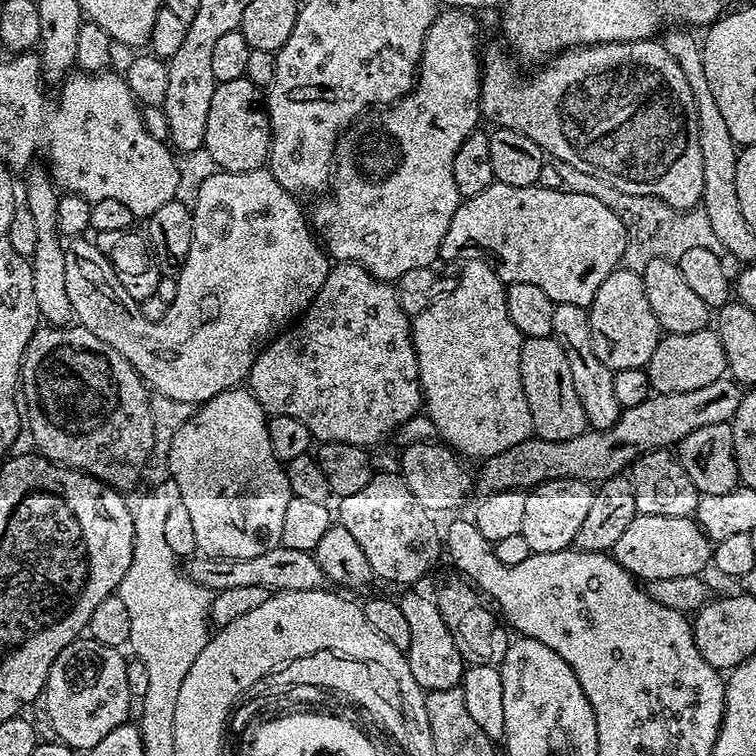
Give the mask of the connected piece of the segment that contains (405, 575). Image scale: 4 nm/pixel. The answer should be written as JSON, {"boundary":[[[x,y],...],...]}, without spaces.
{"boundary":[[[377,471],[370,478],[370,482],[366,482],[366,486],[358,490],[358,494],[341,496],[338,504],[338,523],[346,530],[350,530],[350,535],[357,540],[358,546],[362,546],[372,567],[372,575],[377,581],[389,580],[392,584],[416,586],[419,585],[416,583],[439,562],[440,556],[442,560],[442,536],[441,533],[440,536],[436,533],[436,524],[432,521],[435,520],[433,513],[428,512],[426,506],[422,506],[422,502],[414,498],[414,494],[410,494],[410,486],[406,486],[404,479],[395,471]]]}

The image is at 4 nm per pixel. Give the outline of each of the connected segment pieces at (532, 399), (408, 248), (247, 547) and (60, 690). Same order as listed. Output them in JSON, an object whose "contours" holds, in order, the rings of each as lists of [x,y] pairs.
{"contours":[[[[554,337],[525,338],[520,355],[522,390],[530,406],[533,433],[542,440],[569,440],[580,436],[589,427],[586,410],[574,390],[574,377],[570,374],[570,362],[566,362],[566,350],[558,346]]],[[[448,8],[437,15],[435,22],[424,39],[420,67],[416,83],[407,96],[394,104],[387,105],[376,124],[376,136],[364,136],[359,140],[356,136],[345,135],[334,157],[334,175],[330,181],[332,193],[329,196],[321,195],[316,205],[310,208],[310,223],[316,233],[323,249],[329,257],[336,262],[361,264],[364,269],[377,280],[395,282],[400,279],[406,270],[418,270],[435,265],[435,260],[440,256],[442,238],[446,238],[446,230],[450,230],[450,218],[454,218],[454,210],[458,210],[462,197],[458,194],[458,186],[454,186],[454,154],[458,154],[458,146],[466,142],[472,132],[477,131],[481,123],[480,114],[480,77],[482,75],[482,47],[480,48],[480,24],[473,13],[463,8]]],[[[237,386],[228,388],[222,394],[210,398],[205,404],[199,405],[198,410],[193,411],[191,418],[180,427],[170,442],[170,454],[168,455],[168,474],[176,483],[180,491],[180,503],[186,506],[186,511],[194,521],[194,534],[198,534],[198,549],[203,555],[217,556],[218,558],[255,558],[258,554],[266,554],[266,550],[274,550],[281,547],[282,524],[285,521],[286,506],[292,499],[290,482],[284,473],[285,465],[270,450],[270,434],[268,433],[268,416],[255,396],[247,387]]],[[[81,638],[54,658],[54,666],[50,666],[48,681],[44,684],[42,705],[59,743],[67,744],[73,750],[93,748],[110,734],[110,730],[122,726],[129,719],[128,711],[131,708],[133,711],[134,698],[126,682],[128,660],[124,654],[119,648]]]]}

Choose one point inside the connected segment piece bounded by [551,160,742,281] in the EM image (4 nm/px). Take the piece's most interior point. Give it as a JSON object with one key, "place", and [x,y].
{"place":[655,230]}

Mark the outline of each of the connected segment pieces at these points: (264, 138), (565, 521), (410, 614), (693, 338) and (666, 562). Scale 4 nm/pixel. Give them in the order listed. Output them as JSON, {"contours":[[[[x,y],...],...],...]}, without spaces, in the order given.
{"contours":[[[[235,80],[217,84],[214,98],[210,98],[210,115],[206,118],[204,146],[210,150],[217,169],[225,172],[258,170],[268,163],[272,152],[272,127],[261,89],[249,80]]],[[[562,478],[537,484],[528,492],[520,533],[522,538],[526,538],[532,553],[557,552],[563,548],[573,547],[575,536],[582,530],[586,514],[589,513],[593,491],[593,485],[589,481]]],[[[408,590],[404,597],[399,597],[398,602],[402,606],[402,614],[406,617],[406,623],[410,626],[410,646],[406,653],[410,662],[410,674],[422,686],[425,693],[434,690],[450,690],[457,687],[464,679],[466,667],[458,646],[443,621],[442,614],[431,595],[423,596],[420,590]]],[[[707,328],[702,331],[692,331],[690,334],[663,335],[654,354],[651,355],[650,362],[646,365],[646,371],[653,391],[660,395],[685,393],[687,390],[696,390],[709,385],[727,373],[727,366],[727,356],[717,331]]],[[[637,514],[616,542],[614,555],[637,581],[699,576],[709,567],[713,541],[709,540],[695,519],[690,516],[666,518],[665,516],[641,516]]]]}

